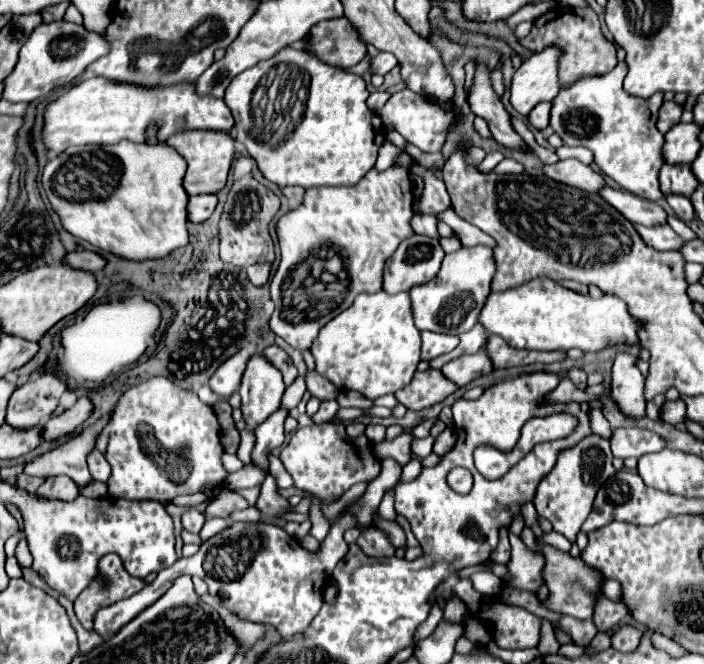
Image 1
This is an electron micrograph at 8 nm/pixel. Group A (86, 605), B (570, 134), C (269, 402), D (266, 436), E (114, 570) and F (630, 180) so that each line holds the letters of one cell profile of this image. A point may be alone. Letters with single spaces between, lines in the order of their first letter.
A E
B F
C
D

